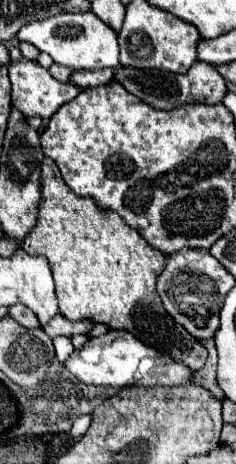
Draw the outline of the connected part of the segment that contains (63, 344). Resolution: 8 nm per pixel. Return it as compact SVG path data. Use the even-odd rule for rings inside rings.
M57 336L57 338L53 338L53 344L55 344L57 360L59 360L59 362L65 362L65 358L69 358L69 354L73 352L71 338L67 338L67 336Z

